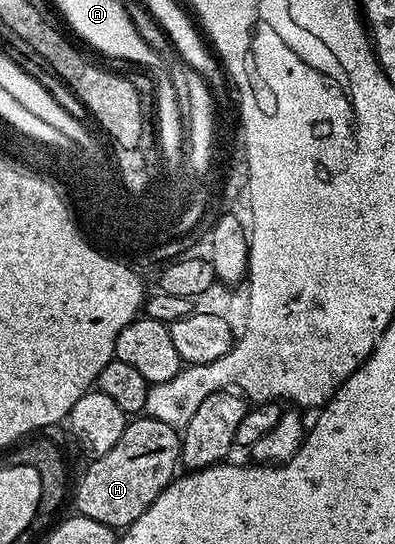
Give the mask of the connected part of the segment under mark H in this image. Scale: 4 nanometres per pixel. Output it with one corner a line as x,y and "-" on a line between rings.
146,416
130,419
121,432
121,440
109,448
109,452
98,455
87,466
79,478
79,487
74,487
75,506
80,515
97,520
112,528
126,528
161,496
161,492
176,477
175,465
181,462
181,434
161,420

